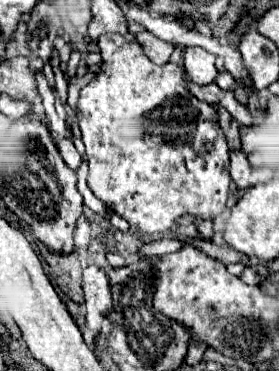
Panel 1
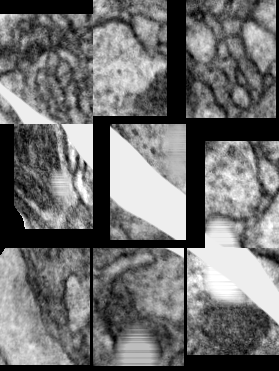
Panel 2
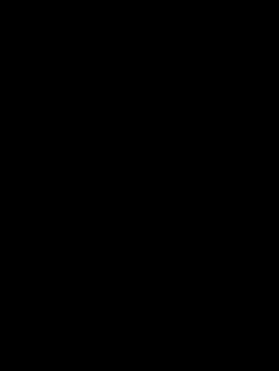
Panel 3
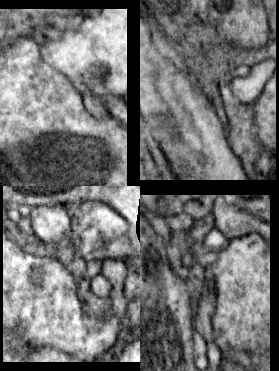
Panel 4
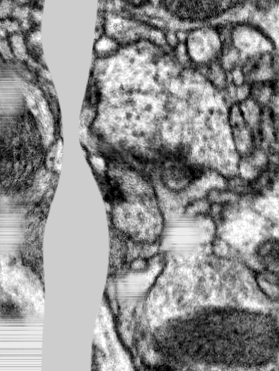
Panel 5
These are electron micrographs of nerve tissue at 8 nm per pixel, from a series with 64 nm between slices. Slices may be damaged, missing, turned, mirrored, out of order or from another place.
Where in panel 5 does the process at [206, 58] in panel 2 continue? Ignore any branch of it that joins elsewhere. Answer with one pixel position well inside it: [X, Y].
[202, 46]

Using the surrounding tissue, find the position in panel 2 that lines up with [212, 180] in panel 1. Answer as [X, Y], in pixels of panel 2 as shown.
[242, 185]

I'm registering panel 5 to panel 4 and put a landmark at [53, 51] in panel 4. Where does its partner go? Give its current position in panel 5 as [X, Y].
[229, 229]

